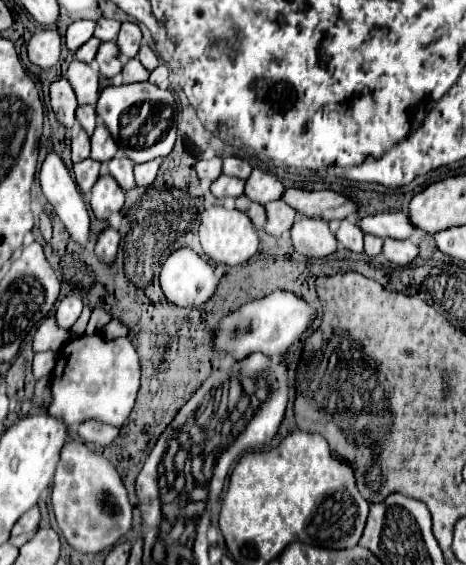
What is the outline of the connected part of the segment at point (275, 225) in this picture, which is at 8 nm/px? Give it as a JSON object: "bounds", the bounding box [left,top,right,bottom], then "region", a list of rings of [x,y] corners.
{"bounds":[265,199,297,237],"region":[[[281,199],[267,203],[265,211],[267,211],[265,231],[269,235],[275,235],[275,237],[279,237],[285,231],[289,231],[291,225],[293,225],[293,221],[295,221],[295,215],[297,215],[297,211],[291,209],[287,203],[283,203]]]}

